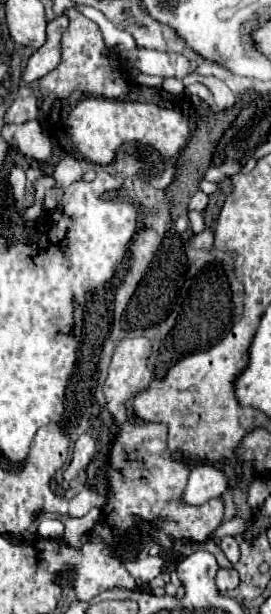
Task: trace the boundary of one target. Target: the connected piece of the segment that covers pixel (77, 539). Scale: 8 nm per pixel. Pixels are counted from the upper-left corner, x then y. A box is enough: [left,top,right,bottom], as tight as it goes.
[61,508,101,548]

